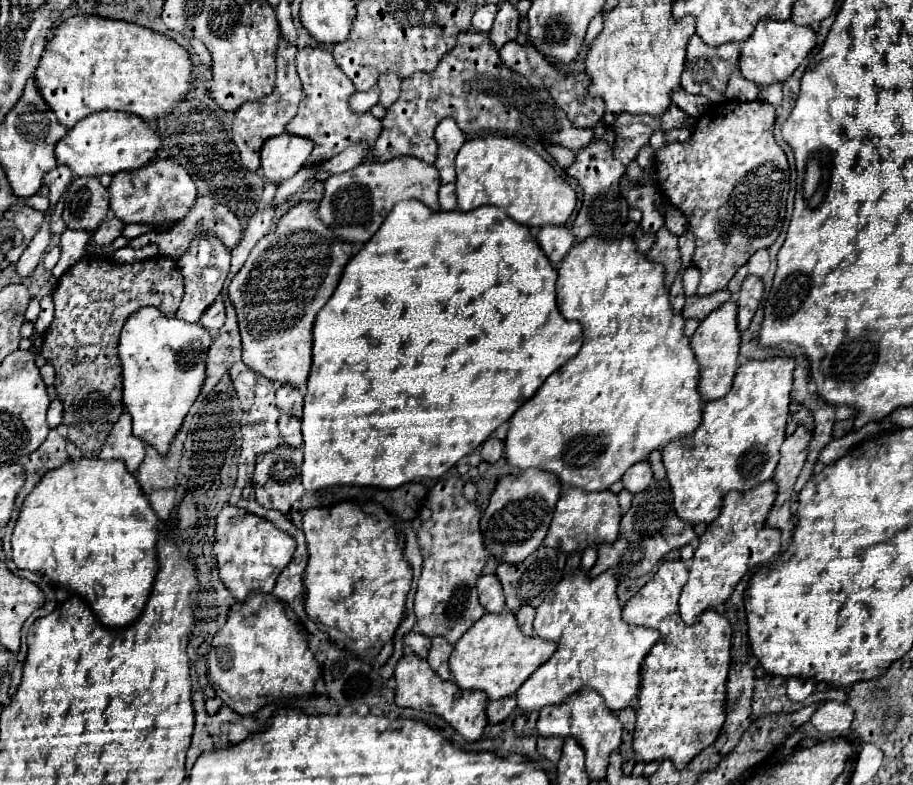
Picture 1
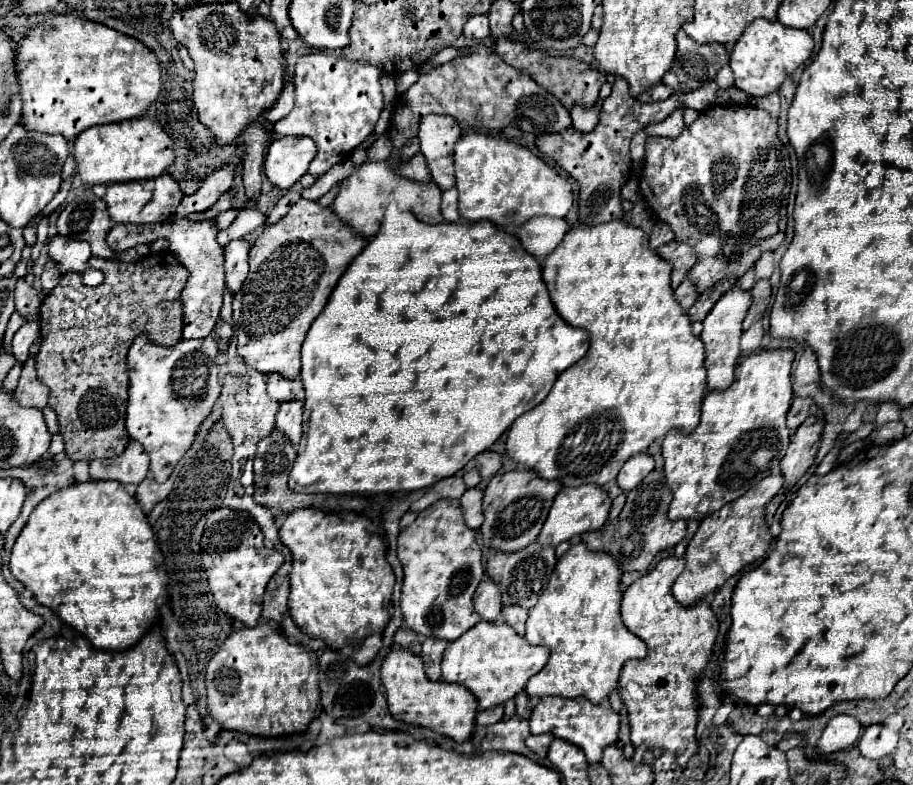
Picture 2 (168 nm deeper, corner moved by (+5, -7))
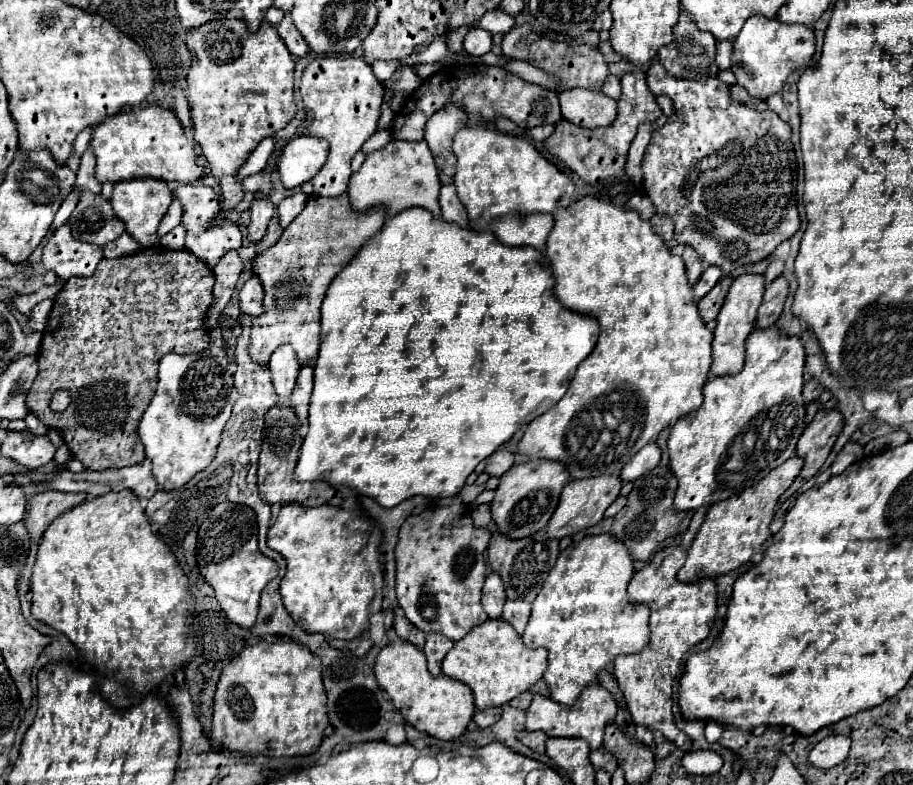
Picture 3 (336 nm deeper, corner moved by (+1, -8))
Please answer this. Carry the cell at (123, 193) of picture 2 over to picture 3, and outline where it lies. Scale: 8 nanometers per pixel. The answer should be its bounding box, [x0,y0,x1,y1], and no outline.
[110,178,172,248]

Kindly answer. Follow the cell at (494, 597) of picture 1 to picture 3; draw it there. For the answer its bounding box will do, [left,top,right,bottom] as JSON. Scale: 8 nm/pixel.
[482,572,506,618]

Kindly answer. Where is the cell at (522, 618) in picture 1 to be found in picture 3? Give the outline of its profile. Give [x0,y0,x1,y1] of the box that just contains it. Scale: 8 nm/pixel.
[502,600,530,634]

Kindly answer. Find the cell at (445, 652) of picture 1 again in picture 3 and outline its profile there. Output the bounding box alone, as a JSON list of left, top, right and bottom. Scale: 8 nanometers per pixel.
[424,634,454,676]

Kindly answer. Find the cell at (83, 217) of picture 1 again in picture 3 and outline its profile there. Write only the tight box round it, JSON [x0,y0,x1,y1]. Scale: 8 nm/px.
[70,192,124,246]

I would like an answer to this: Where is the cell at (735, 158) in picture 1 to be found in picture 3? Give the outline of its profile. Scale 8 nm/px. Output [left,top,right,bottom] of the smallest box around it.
[642,60,800,274]

